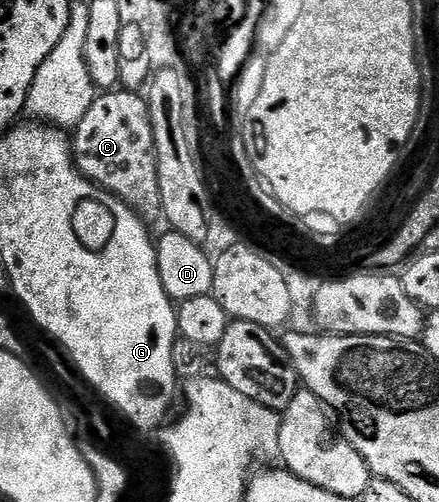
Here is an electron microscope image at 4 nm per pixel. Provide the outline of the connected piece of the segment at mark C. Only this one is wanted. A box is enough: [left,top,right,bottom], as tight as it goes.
[72,89,162,220]

